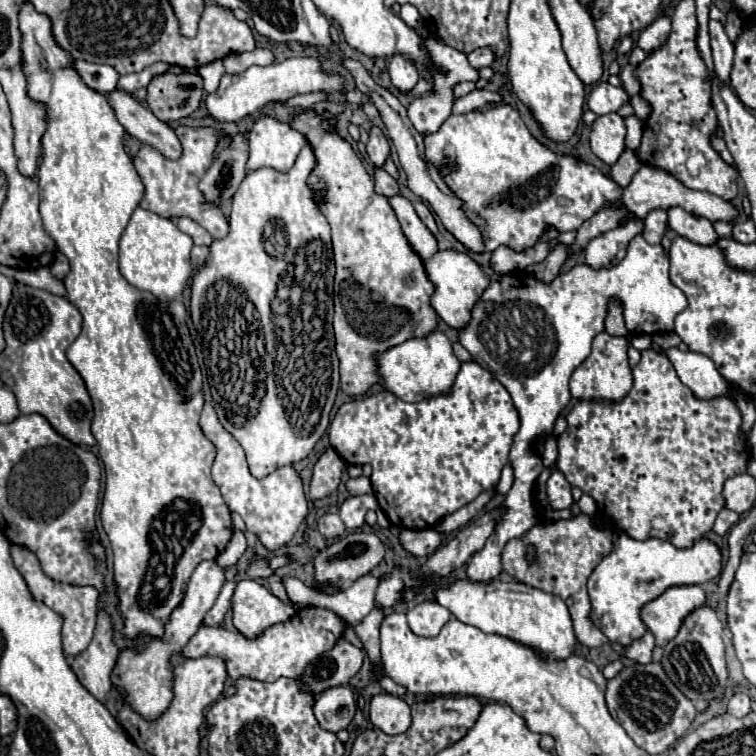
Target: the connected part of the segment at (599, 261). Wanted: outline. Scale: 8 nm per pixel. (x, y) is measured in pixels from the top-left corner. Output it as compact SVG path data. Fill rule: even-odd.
M627 221L617 229L595 237L585 249L585 263L589 267L615 267L627 251L629 241L643 231L643 221Z

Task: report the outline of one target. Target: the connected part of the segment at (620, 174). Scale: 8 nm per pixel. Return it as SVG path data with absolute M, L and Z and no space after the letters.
M627 149L627 151L619 157L619 161L611 167L611 179L613 179L615 183L619 183L621 187L627 187L629 181L633 179L633 175L639 171L641 165L643 165L643 163L637 159L637 153L631 151L631 149Z

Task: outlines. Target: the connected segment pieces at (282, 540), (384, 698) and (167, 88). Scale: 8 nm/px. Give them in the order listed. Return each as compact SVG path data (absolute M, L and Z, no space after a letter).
M205 403L205 409L201 413L201 429L203 429L205 437L211 439L217 447L217 457L215 457L211 473L213 473L213 481L219 487L229 509L241 515L241 519L247 525L247 531L257 533L259 541L267 549L279 549L281 545L289 543L291 537L295 535L297 527L303 523L303 519L307 515L307 497L303 493L303 485L301 485L297 471L293 467L281 467L261 481L255 479L247 469L247 461L245 461L245 453L243 453L241 445L235 441L235 437L231 433L227 433L221 427L221 423L209 403Z
M381 693L371 699L369 719L375 727L379 727L387 735L405 733L411 725L409 705L401 697L389 693Z
M189 71L181 75L163 73L151 79L147 91L147 103L153 115L161 121L173 123L189 117L199 107L203 97L203 79Z

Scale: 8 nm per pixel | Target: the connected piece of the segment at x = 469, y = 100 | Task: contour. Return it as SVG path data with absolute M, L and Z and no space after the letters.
M475 89L469 95L455 99L453 113L463 115L463 113L469 113L469 111L481 109L485 105L497 105L497 103L503 103L503 95L499 95L495 91L487 91L487 89Z

